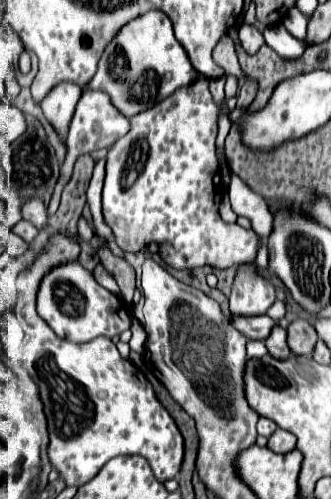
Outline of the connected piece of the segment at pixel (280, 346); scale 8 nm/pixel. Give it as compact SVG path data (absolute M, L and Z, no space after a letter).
M276 324L276 328L272 328L272 334L266 338L266 348L268 352L278 358L278 360L286 360L292 352L290 352L290 346L288 346L288 334L282 326Z

